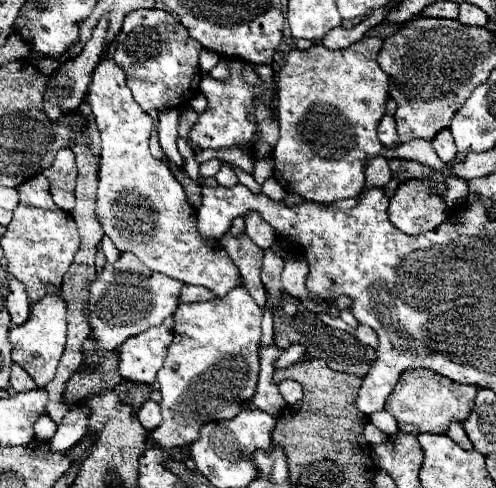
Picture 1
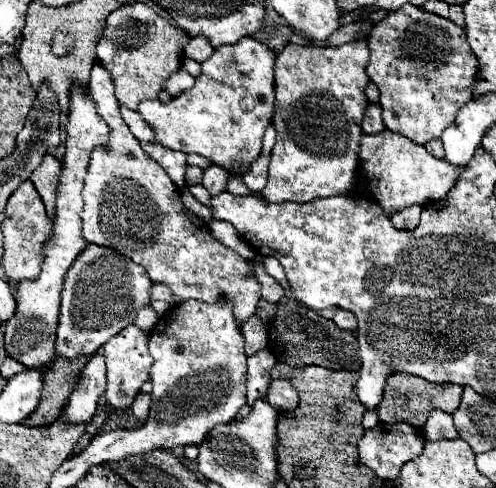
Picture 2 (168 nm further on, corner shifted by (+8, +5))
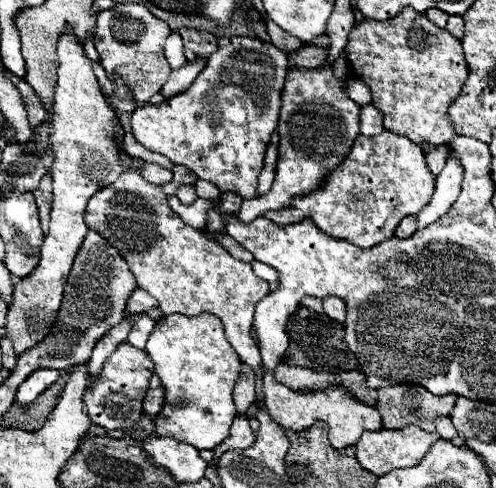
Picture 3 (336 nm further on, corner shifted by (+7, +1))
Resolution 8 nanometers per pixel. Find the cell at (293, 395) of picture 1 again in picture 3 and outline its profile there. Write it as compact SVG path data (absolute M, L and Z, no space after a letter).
M265 371L263 379L263 393L265 393L265 409L269 411L271 419L277 421L283 429L303 431L311 427L317 419L329 425L329 443L337 449L353 445L361 439L363 431L377 431L381 429L381 415L375 407L369 407L357 401L345 387L327 387L325 391L311 391L311 393L295 393L293 389L275 381L273 371Z

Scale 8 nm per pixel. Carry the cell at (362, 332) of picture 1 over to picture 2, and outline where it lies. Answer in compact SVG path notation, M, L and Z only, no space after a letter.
M336 309L336 313L334 313L334 323L340 327L340 329L356 329L356 317L350 313L350 311L346 311L346 309Z

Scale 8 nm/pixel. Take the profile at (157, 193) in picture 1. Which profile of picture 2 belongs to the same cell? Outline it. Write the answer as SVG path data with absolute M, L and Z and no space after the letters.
M94 65L88 89L92 91L98 113L110 125L110 143L108 147L98 147L90 159L86 185L82 189L84 239L110 247L142 265L152 283L170 287L176 307L188 299L204 303L230 299L236 325L242 327L252 317L260 299L260 283L254 277L252 263L218 243L208 225L184 209L178 187L138 145L138 139L124 123L118 109L120 103L114 97L112 77L108 77L104 67Z

